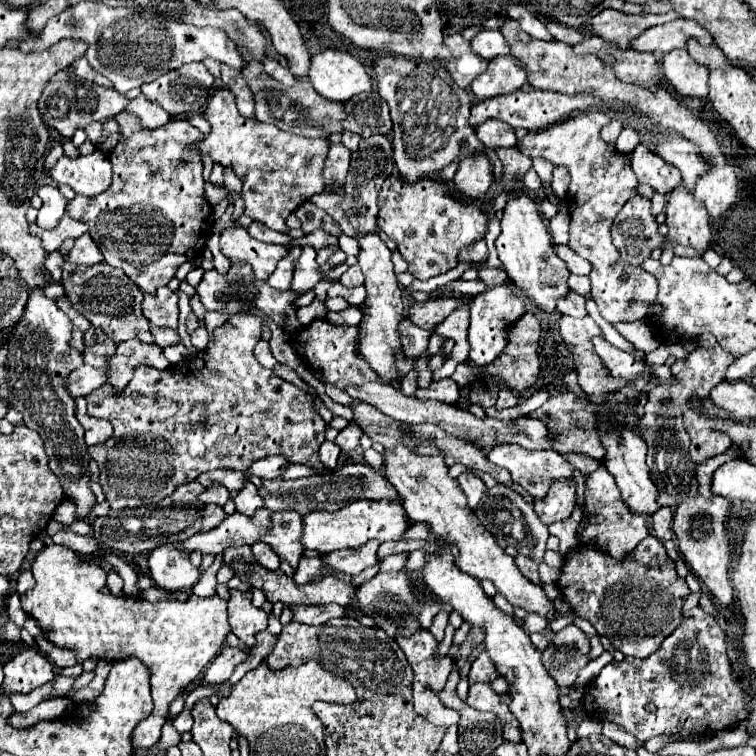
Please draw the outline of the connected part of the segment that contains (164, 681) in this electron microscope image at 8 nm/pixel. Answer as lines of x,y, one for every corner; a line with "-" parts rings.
52,544
45,546
38,555
40,555
40,564
33,564
33,576
37,584
33,590
19,596
21,608
31,618
37,620
39,628
43,630
49,642
53,642
57,648
73,650
79,664
83,664
87,658
119,662
119,660
127,660
133,656
133,658
139,658
151,670
151,690
153,690
155,708
151,716
147,716
135,726
133,746
135,748
153,746
161,738
161,728
167,722
165,716
167,716
169,704
177,696
187,692
189,684
217,656
221,644
225,642
225,636
231,632
229,622
227,622
227,602
221,600
219,596
199,598
195,594
191,594
187,602
167,598
157,604
141,600
137,596
107,596
99,592
105,586
107,574
97,564
85,564
83,560
79,560
79,556
71,552
71,548

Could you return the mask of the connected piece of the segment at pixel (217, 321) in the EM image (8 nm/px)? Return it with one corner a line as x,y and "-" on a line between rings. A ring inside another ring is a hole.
208,311
204,316
207,331
211,333
214,329
222,326
230,318
231,317
229,315
220,312

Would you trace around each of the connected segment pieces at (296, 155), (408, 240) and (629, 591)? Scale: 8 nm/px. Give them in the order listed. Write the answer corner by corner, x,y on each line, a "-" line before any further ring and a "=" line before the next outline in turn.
217,90
203,116
211,124
211,132
197,144
189,144
187,152
183,152
183,160
191,160
191,156
199,154
199,158
211,156
213,164
231,168
243,182
243,210
251,220
261,222
271,230
285,232
285,218
309,196
325,190
321,176
329,150
325,138
303,138
287,134
275,128
275,124
243,118
231,90
=
439,178
407,184
399,180
399,190
385,182
379,192
377,228
395,240
397,250
409,262
409,272
419,280
445,274
459,262
459,252
487,234
487,216
475,204
457,200
449,184
=
647,536
625,560
613,560
601,550
581,544
565,556
563,564
563,574
559,578
559,590
563,598
581,618
589,620
595,626
597,634
607,636
615,650
623,652
625,656
635,656
641,660
651,656
661,646
661,642
681,624
681,608
691,590
675,572
675,562
665,554
663,544
655,536

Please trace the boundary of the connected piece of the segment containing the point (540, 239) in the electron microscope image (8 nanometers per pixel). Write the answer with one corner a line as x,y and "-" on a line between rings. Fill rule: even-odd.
519,194
511,198
505,206
505,214
501,220
501,234
495,240
497,256
501,260
501,268
507,272
511,282
519,286
525,296
543,312
553,312
555,304
561,296
567,296
569,286
569,270
563,260
557,258
551,246
551,236
547,224
537,212
535,202
527,194

